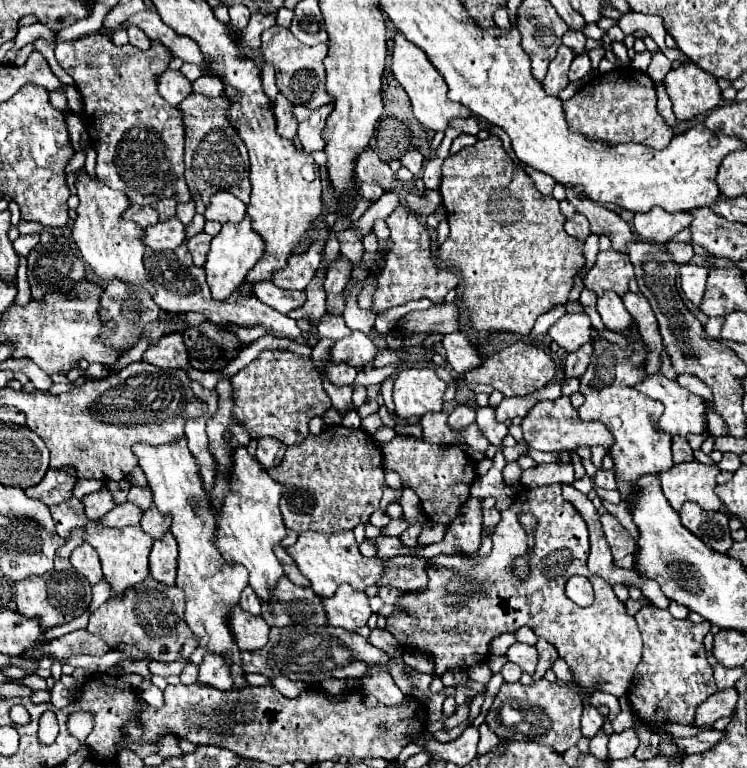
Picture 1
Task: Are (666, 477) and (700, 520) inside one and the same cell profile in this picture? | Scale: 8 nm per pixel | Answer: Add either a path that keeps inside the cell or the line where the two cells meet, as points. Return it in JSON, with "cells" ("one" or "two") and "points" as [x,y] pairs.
{"cells":"two","points":[[679,511],[681,510],[681,507],[684,505],[684,502],[689,501],[696,502],[696,504],[699,504],[704,510],[707,511],[720,511]]}

